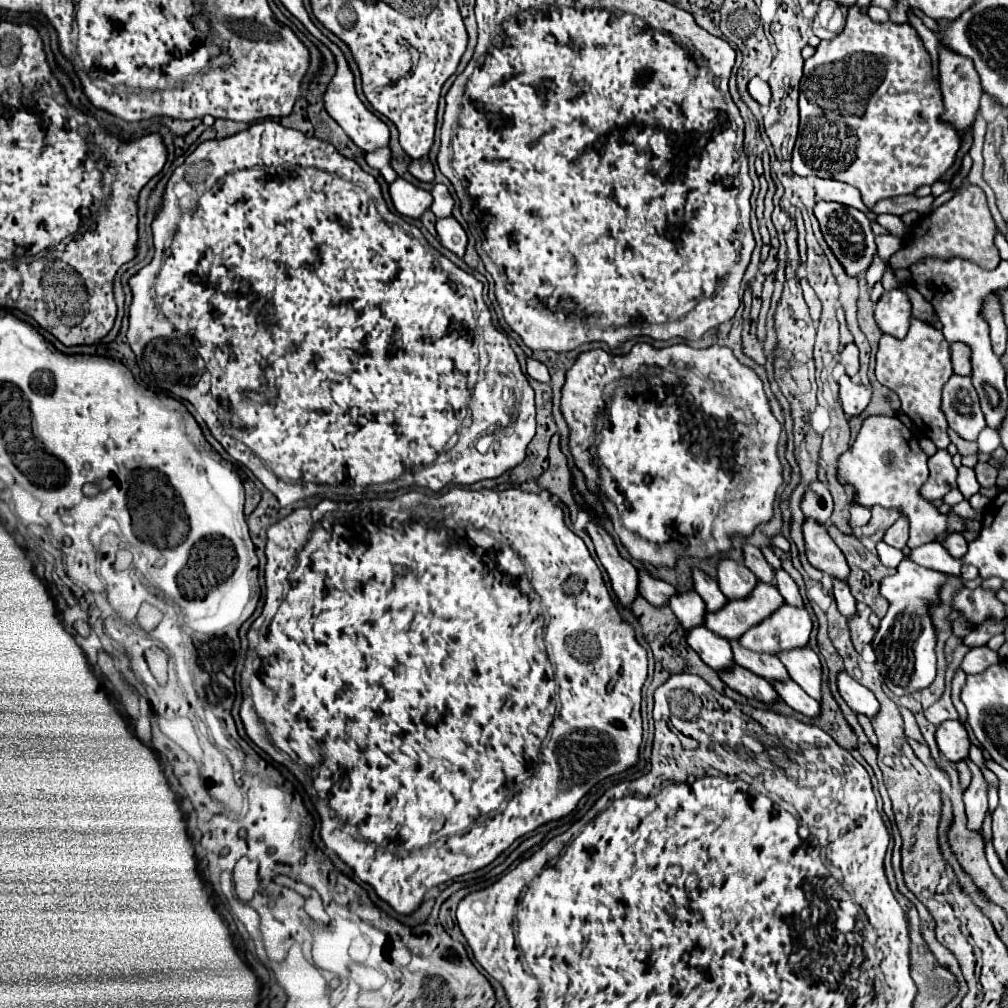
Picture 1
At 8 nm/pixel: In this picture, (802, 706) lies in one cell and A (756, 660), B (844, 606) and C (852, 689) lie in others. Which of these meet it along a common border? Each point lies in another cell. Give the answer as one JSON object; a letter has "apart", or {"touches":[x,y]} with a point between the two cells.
{"A":{"touches":[782,681]},"B":"apart","C":"apart"}

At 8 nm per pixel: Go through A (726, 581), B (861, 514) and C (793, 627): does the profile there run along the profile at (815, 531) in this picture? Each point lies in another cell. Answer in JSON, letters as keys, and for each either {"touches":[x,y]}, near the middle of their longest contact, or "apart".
{"A":"apart","B":"apart","C":"apart"}

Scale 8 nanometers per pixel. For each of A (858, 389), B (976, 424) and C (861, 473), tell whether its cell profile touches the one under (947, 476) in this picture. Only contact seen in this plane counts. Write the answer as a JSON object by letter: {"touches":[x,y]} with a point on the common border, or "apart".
{"A":"apart","B":"apart","C":{"touches":[926,479]}}

